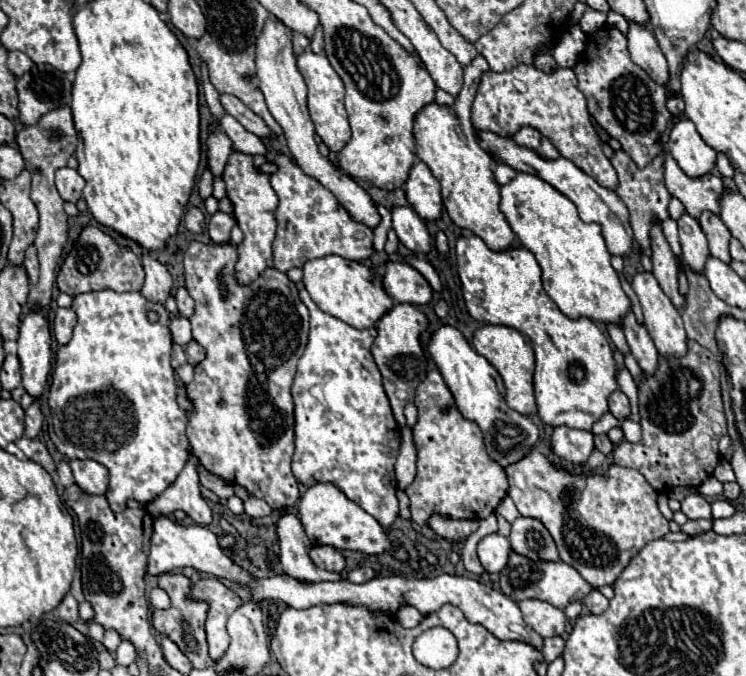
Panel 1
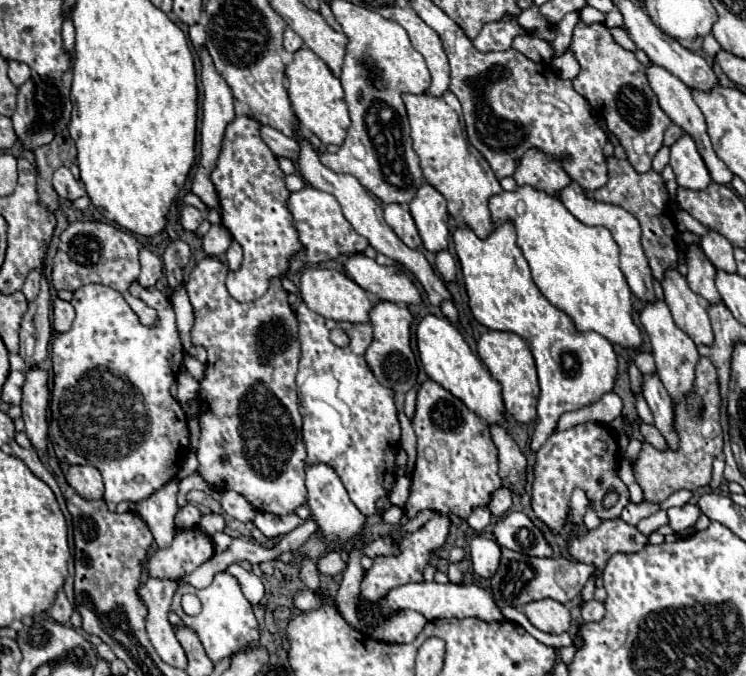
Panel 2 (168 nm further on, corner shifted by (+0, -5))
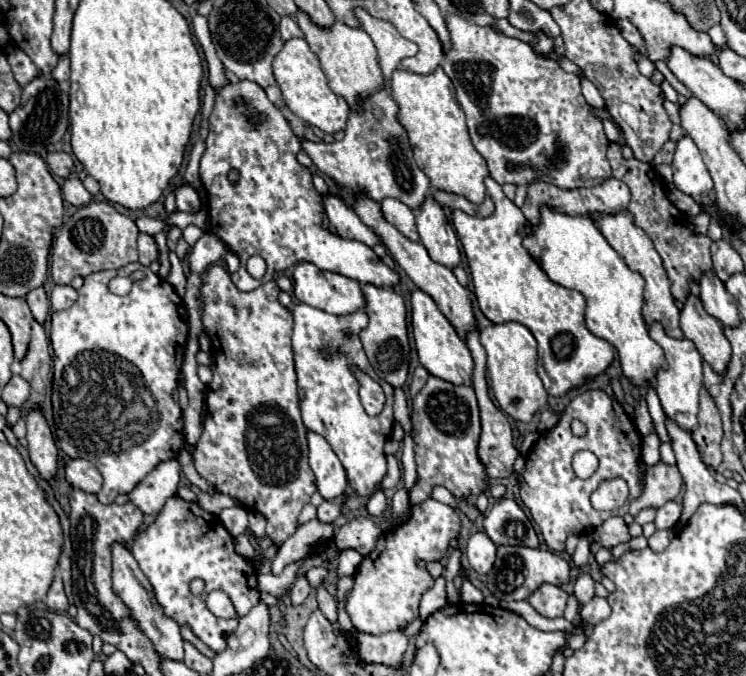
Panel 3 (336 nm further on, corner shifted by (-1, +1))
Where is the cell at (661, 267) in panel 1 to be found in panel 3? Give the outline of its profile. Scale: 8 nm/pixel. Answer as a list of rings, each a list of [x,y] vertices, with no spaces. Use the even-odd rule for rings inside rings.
[[[688,293],[680,311],[680,329],[690,341],[694,341],[702,359],[710,363],[714,371],[722,373],[726,369],[730,361],[730,343],[724,337],[722,325],[706,313],[700,297],[692,293]]]

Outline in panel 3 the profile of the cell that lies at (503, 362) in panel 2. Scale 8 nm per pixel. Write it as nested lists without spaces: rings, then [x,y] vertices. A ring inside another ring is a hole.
[[[520,323],[490,325],[480,331],[480,343],[488,353],[488,375],[500,409],[518,421],[532,421],[536,411],[546,405],[548,393],[536,373],[536,339]]]

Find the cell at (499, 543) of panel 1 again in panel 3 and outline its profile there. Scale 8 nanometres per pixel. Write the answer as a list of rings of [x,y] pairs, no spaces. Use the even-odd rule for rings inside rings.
[[[474,533],[468,539],[468,549],[466,549],[468,561],[472,565],[472,569],[480,575],[488,573],[494,565],[496,559],[496,545],[492,543],[492,539],[486,533]]]

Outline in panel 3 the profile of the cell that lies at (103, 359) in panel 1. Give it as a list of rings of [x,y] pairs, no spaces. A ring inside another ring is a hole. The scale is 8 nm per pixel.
[[[132,263],[126,265],[118,271],[98,271],[92,273],[84,279],[84,285],[78,289],[78,299],[70,309],[64,311],[54,311],[52,313],[52,327],[50,327],[50,341],[52,341],[52,349],[54,349],[54,391],[52,391],[52,405],[54,405],[54,425],[56,425],[56,437],[58,437],[58,445],[60,449],[68,455],[68,457],[80,457],[86,461],[92,461],[102,477],[104,477],[104,489],[100,489],[98,493],[98,501],[100,503],[114,503],[114,499],[120,493],[130,493],[158,463],[168,461],[168,459],[176,459],[180,449],[184,447],[186,439],[184,439],[184,421],[182,421],[182,409],[180,405],[174,401],[172,391],[178,387],[176,375],[182,367],[184,361],[184,349],[186,349],[186,341],[188,341],[188,321],[186,321],[186,307],[184,301],[176,295],[176,291],[172,289],[172,285],[168,285],[164,279],[160,279],[158,275],[154,275],[148,267],[140,265],[140,263]],[[134,271],[144,271],[146,277],[140,281],[134,281],[132,291],[126,297],[118,297],[114,293],[110,293],[108,283],[112,277],[116,275],[132,275]]]

